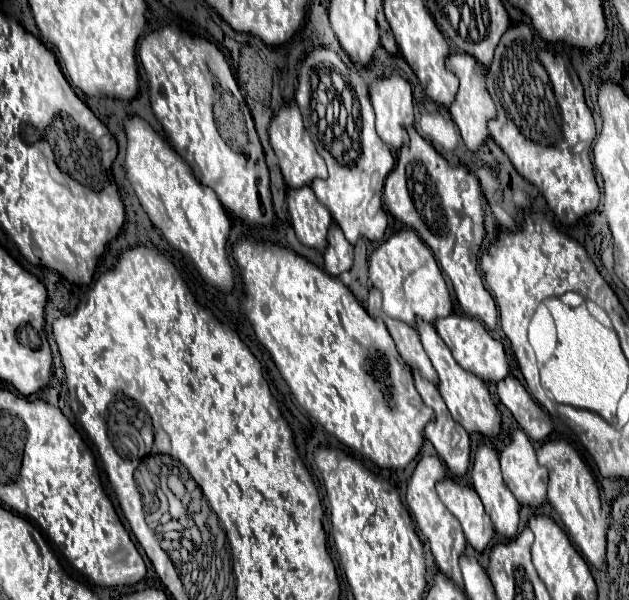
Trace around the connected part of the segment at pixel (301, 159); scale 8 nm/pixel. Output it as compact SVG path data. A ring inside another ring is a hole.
M295 103L291 105L285 105L277 111L277 115L271 119L271 125L269 125L269 141L271 141L271 147L279 159L279 167L283 165L283 179L289 187L303 187L303 185L309 185L313 179L323 179L327 177L327 167L325 167L325 161L319 157L319 153L315 151L315 145L309 137L309 133L305 131L305 125L303 125L303 117L299 113L299 107Z

